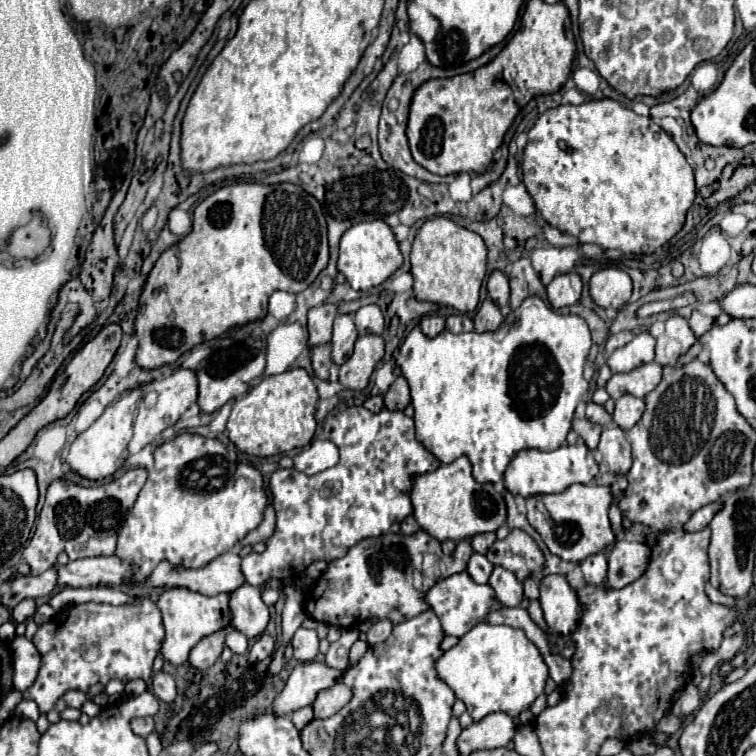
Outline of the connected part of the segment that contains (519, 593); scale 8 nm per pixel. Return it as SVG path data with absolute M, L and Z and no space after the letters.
M496 566L490 582L488 582L496 594L496 600L504 608L516 608L524 600L522 582L516 580L516 576L510 570L504 570L502 566Z

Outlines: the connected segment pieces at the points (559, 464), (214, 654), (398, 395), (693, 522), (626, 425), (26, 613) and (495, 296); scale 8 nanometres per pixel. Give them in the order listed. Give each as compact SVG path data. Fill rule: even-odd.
M578 440L574 446L564 444L552 452L542 452L542 450L534 450L534 448L522 450L510 462L504 482L512 494L520 494L520 496L528 498L528 496L536 496L536 494L558 494L576 482L590 484L596 474L598 474L598 464L596 464L592 452L586 448L586 444L582 440Z
M228 626L228 630L220 630L220 634L212 634L208 638L202 638L192 650L190 650L190 656L188 656L188 662L198 668L198 670L208 670L218 658L220 658L220 652L224 648L224 638L226 634L232 630L232 626Z
M398 376L388 394L384 394L384 404L388 410L404 410L410 404L410 390L404 376Z
M722 500L712 502L712 504L708 504L708 506L702 506L702 508L700 508L698 512L694 512L692 518L684 524L684 530L686 530L686 532L700 532L700 530L706 528L706 526L710 524L710 520L722 510L722 506L724 506Z
M626 394L626 396L616 400L612 420L618 428L630 430L640 420L642 412L644 412L644 400L642 398L632 398L630 394Z
M26 598L24 602L20 602L14 610L12 610L12 620L14 622L26 622L28 618L32 618L36 612L36 604L32 598Z
M494 270L486 282L488 288L488 296L498 304L498 306L506 306L510 300L510 286L508 286L508 278L504 272Z

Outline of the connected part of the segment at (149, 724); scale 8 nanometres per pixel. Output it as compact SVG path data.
M146 716L146 718L134 718L130 724L132 724L132 730L138 736L148 736L154 730L154 720L150 716Z

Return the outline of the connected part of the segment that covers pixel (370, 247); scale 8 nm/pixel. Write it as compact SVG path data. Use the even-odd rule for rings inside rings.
M384 220L360 222L360 224L352 226L340 240L338 270L346 276L348 284L354 290L368 290L368 288L382 284L400 266L402 266L402 254L400 254L398 242L394 238L392 228Z

